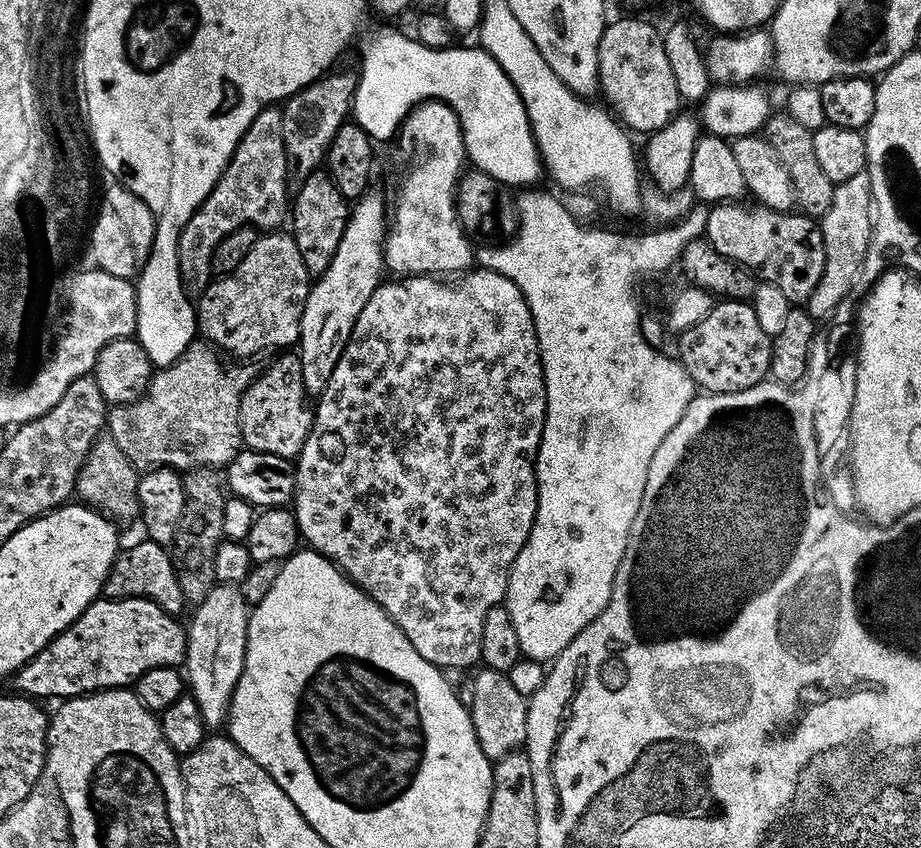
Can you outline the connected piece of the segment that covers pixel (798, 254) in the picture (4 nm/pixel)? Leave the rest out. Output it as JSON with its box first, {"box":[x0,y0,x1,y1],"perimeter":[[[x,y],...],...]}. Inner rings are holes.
{"box":[703,202,826,305],"perimeter":[[[745,202],[713,203],[708,208],[708,217],[704,227],[703,239],[718,250],[726,258],[747,268],[757,281],[773,284],[786,294],[789,305],[807,305],[810,294],[814,294],[814,286],[818,286],[818,278],[822,278],[822,266],[826,266],[826,246],[822,242],[822,230],[819,223],[811,216],[799,211],[776,212],[773,208],[757,206]]]}

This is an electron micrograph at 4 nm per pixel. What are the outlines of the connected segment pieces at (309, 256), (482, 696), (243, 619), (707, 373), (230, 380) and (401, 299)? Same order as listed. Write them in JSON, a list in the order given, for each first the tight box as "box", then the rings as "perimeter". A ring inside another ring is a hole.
[{"box":[290,170,350,277],"perimeter":[[[317,170],[299,181],[300,189],[295,189],[290,200],[290,235],[292,241],[298,246],[298,254],[302,254],[302,262],[306,266],[309,277],[320,277],[333,261],[338,242],[346,230],[350,211],[349,201],[334,186],[327,171]]]},{"box":[470,667,528,762],"perimeter":[[[481,667],[479,671],[476,678],[473,677],[470,682],[474,688],[474,702],[470,707],[472,725],[478,738],[478,746],[482,746],[482,754],[486,754],[488,760],[495,762],[527,745],[528,700],[518,692],[507,672],[485,667]]]},{"box":[183,583,250,730],"perimeter":[[[217,583],[194,610],[192,621],[186,624],[188,649],[183,662],[186,684],[198,702],[198,710],[202,710],[205,729],[220,730],[225,727],[228,707],[244,669],[250,605],[237,585]]]},{"box":[678,299,772,393],"perimeter":[[[730,299],[717,303],[698,326],[679,333],[678,340],[680,363],[697,389],[705,393],[741,392],[761,383],[769,375],[772,337],[758,326],[758,314],[754,314],[751,303]]]},{"box":[106,342,254,470],"perimeter":[[[207,342],[192,343],[173,364],[153,371],[152,381],[150,381],[148,388],[144,391],[142,399],[136,401],[135,404],[115,405],[109,411],[106,425],[107,435],[111,436],[114,442],[118,442],[118,446],[122,446],[122,454],[126,454],[126,458],[130,458],[130,462],[138,470],[150,468],[174,468],[177,470],[189,470],[191,468],[223,469],[242,448],[242,441],[240,439],[240,403],[242,402],[242,394],[251,386],[254,379],[254,371],[252,372],[252,368],[248,364],[251,363],[237,362],[235,359],[225,358],[213,345]]]},{"box":[294,266,546,670],"perimeter":[[[476,266],[452,279],[437,278],[435,276],[405,276],[403,278],[392,278],[389,281],[389,284],[381,282],[370,295],[370,300],[359,314],[349,341],[346,342],[345,349],[342,350],[341,358],[339,358],[324,392],[315,401],[317,404],[314,404],[312,429],[308,431],[308,437],[302,446],[300,455],[295,457],[294,460],[296,469],[296,495],[294,497],[296,525],[300,528],[301,537],[312,543],[309,544],[311,551],[319,552],[326,559],[331,560],[352,583],[358,585],[400,627],[402,634],[406,634],[410,646],[414,646],[414,650],[418,650],[418,654],[422,654],[422,658],[426,658],[426,662],[430,662],[439,669],[444,666],[458,666],[468,670],[471,669],[471,664],[479,665],[481,663],[482,622],[486,622],[486,613],[495,604],[505,603],[508,594],[508,579],[510,578],[510,570],[514,566],[514,558],[518,558],[526,538],[530,538],[530,530],[534,526],[534,518],[536,517],[538,494],[536,493],[535,463],[536,455],[540,449],[540,439],[544,429],[544,415],[546,414],[546,386],[544,385],[544,367],[540,357],[540,343],[534,330],[532,311],[526,302],[526,298],[522,298],[522,290],[518,286],[514,286],[514,282],[510,282],[510,278],[502,278],[502,274],[491,272],[488,268]]]}]

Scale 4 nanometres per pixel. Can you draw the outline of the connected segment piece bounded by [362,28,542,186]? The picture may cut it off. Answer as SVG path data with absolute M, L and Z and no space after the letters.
M380 28L376 36L368 40L364 48L364 80L362 76L362 92L368 95L364 104L363 125L370 134L377 134L384 140L397 135L404 119L412 113L417 104L425 100L441 100L446 106L454 110L464 135L464 151L472 168L480 168L490 174L505 186L520 184L519 186L532 186L536 179L542 176L540 151L532 133L532 123L526 114L526 106L510 78L506 78L506 70L490 58L486 49L473 46L473 48L431 48L422 46L411 35L399 32L396 28Z

